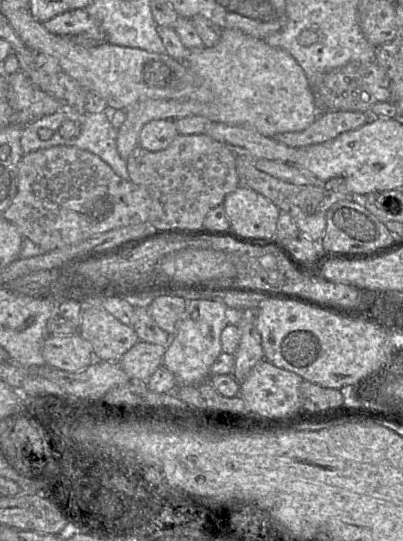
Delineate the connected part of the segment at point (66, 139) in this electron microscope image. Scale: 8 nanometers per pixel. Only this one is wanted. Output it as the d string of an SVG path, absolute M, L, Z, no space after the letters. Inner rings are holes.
M63 105L57 112L43 116L24 126L20 138L23 154L53 146L73 146L91 152L107 163L122 179L130 180L126 161L117 150L117 130L112 126L108 111L91 113Z

